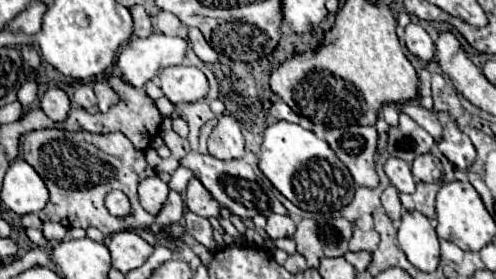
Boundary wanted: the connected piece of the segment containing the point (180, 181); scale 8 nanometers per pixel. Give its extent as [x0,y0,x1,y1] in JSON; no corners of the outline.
[170,166,194,192]

